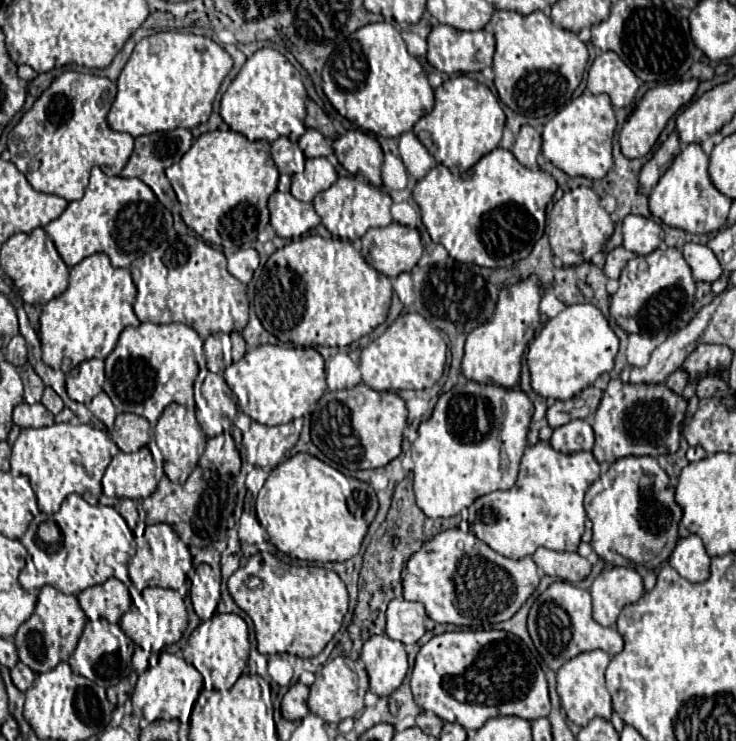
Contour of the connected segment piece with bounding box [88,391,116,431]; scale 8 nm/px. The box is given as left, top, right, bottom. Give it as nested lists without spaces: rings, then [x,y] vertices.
[[[104,391],[98,393],[94,399],[88,401],[88,409],[94,413],[96,419],[100,419],[100,421],[106,425],[108,431],[112,431],[114,419],[116,419],[116,409],[114,409],[110,397],[108,397]]]

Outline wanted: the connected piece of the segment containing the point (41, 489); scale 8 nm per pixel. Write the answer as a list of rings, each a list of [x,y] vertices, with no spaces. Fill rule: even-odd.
[[[76,421],[54,423],[42,429],[22,429],[10,457],[10,473],[26,475],[42,513],[52,515],[60,509],[60,503],[70,495],[82,495],[90,505],[96,505],[102,495],[102,475],[110,463],[110,439],[104,431]]]

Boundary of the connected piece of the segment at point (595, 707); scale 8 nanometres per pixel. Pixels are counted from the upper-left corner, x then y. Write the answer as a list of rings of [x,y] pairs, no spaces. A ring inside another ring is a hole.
[[[602,649],[586,651],[570,661],[566,661],[558,671],[556,671],[556,681],[558,681],[558,695],[562,699],[562,709],[566,711],[568,719],[576,725],[586,725],[594,717],[604,717],[610,719],[612,715],[612,701],[604,685],[604,671],[610,663],[610,655],[604,653]]]

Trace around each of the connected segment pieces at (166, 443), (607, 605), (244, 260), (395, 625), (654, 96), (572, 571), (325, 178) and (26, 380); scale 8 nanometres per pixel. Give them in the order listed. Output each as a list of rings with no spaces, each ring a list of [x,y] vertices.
[[[178,403],[168,405],[160,415],[154,431],[156,431],[156,443],[151,442],[148,445],[153,459],[160,460],[157,465],[163,465],[164,474],[172,483],[184,483],[192,473],[192,469],[198,465],[198,459],[204,453],[204,445],[206,445],[206,435],[198,427],[194,408],[182,407]]]
[[[606,567],[592,583],[594,619],[604,627],[616,625],[620,607],[634,603],[644,593],[642,577],[634,567]]]
[[[238,249],[230,259],[228,259],[228,271],[240,279],[242,283],[248,283],[252,279],[252,273],[256,271],[260,259],[256,249]]]
[[[392,599],[386,611],[386,633],[390,639],[402,641],[404,645],[414,645],[424,635],[426,611],[422,603]]]
[[[688,79],[688,81],[674,81],[674,83],[666,83],[666,85],[656,85],[652,89],[646,91],[646,95],[638,101],[634,113],[628,117],[628,121],[624,123],[622,131],[620,131],[620,145],[622,145],[622,153],[628,159],[636,159],[636,157],[644,157],[646,153],[650,153],[650,149],[654,147],[656,139],[660,137],[664,125],[668,123],[668,119],[672,115],[678,113],[678,109],[682,109],[696,93],[700,81],[698,79]]]
[[[538,547],[534,553],[534,563],[552,577],[560,577],[570,583],[578,583],[588,577],[590,573],[590,561],[586,557],[580,557],[578,553],[558,553],[548,551],[544,547]]]
[[[326,157],[307,159],[302,173],[292,176],[291,194],[300,201],[312,201],[320,191],[326,191],[338,179],[332,163]]]
[[[30,363],[18,367],[18,373],[22,377],[22,383],[24,383],[24,401],[26,403],[38,403],[42,399],[42,393],[44,393],[44,383],[42,379],[36,375],[36,371],[32,369]]]

